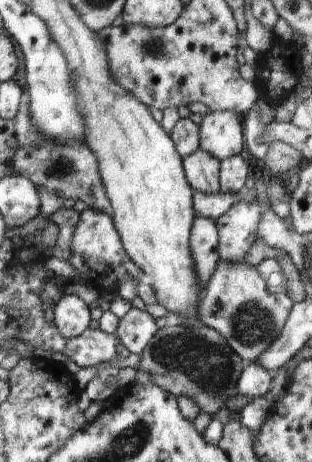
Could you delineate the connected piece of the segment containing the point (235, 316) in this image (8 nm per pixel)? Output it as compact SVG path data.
M220 261L218 265L202 291L197 307L198 323L219 331L241 361L254 363L282 333L294 303L287 296L276 299L255 267Z

